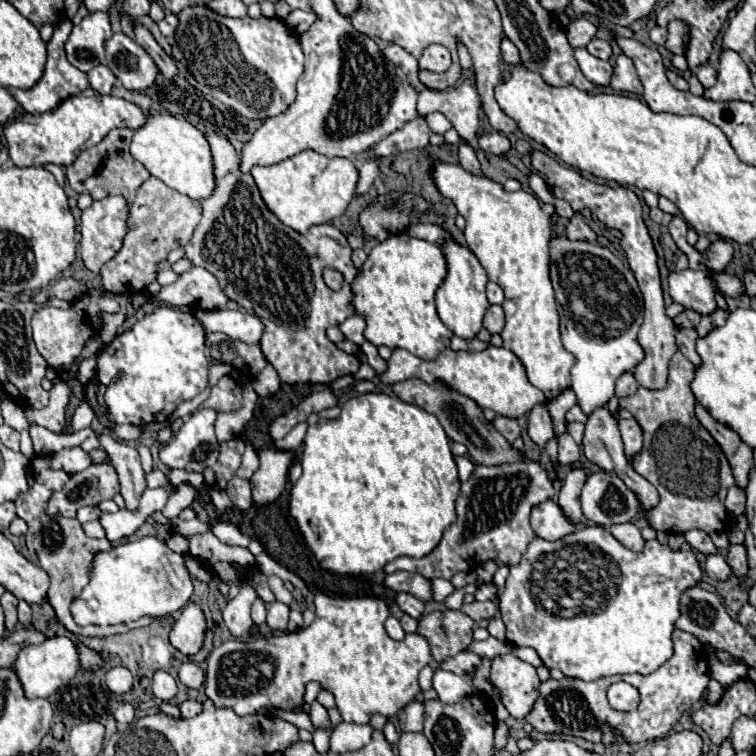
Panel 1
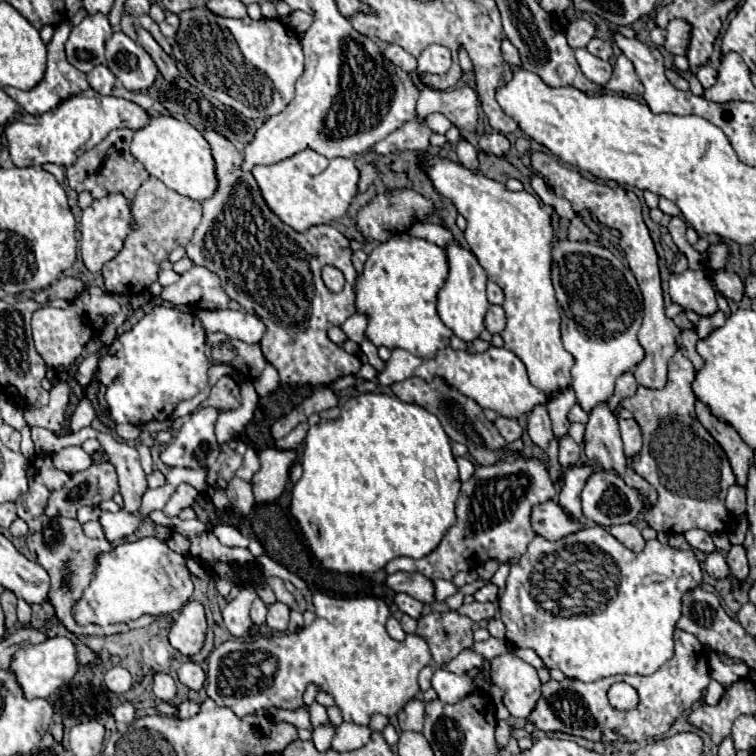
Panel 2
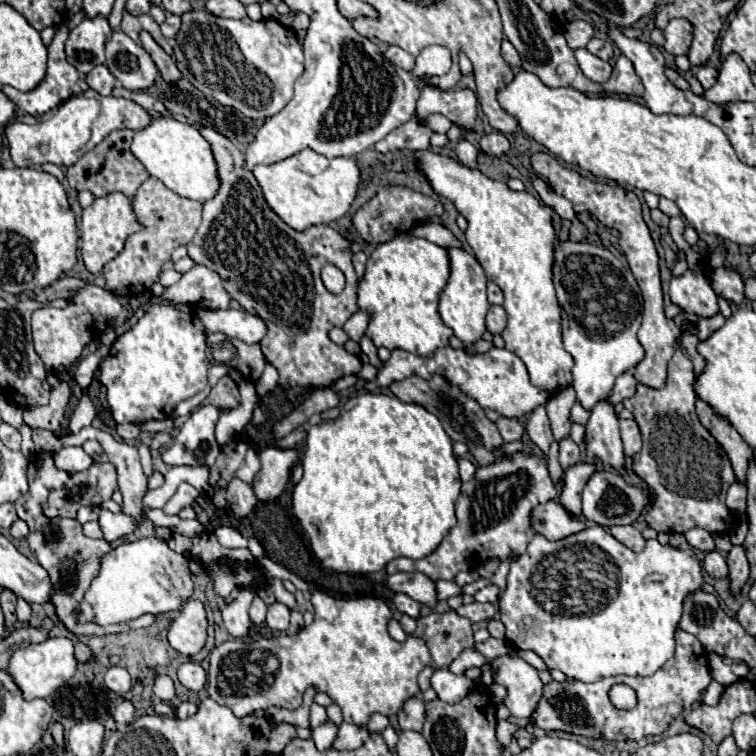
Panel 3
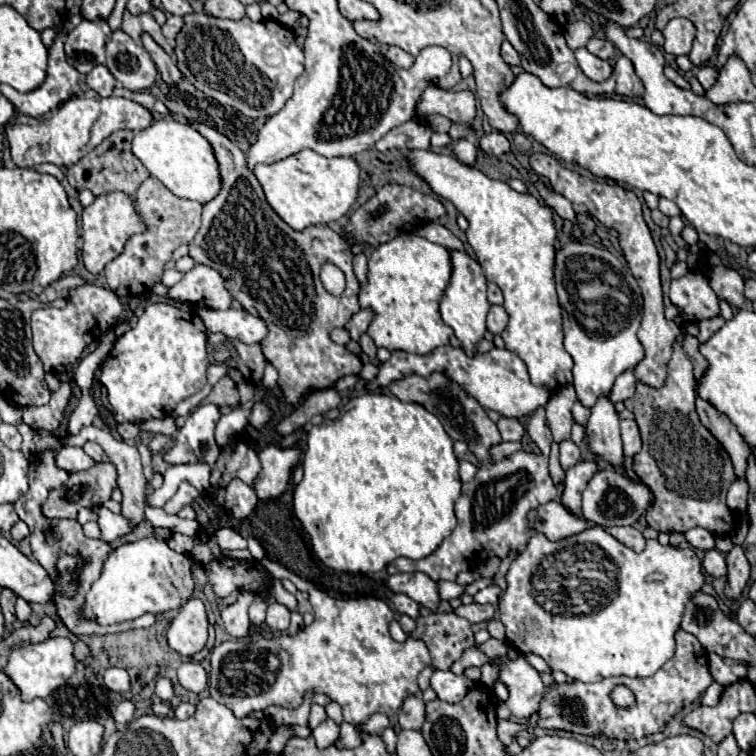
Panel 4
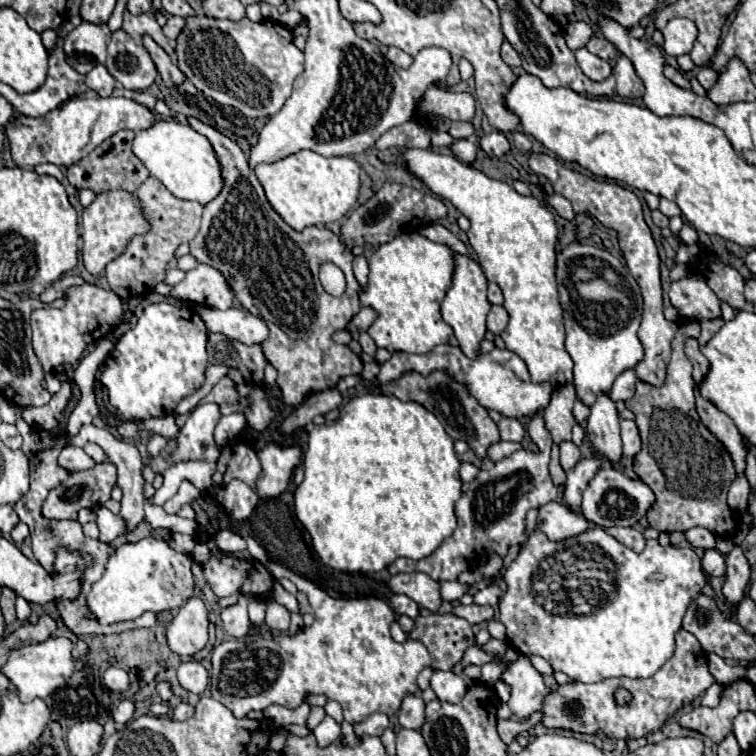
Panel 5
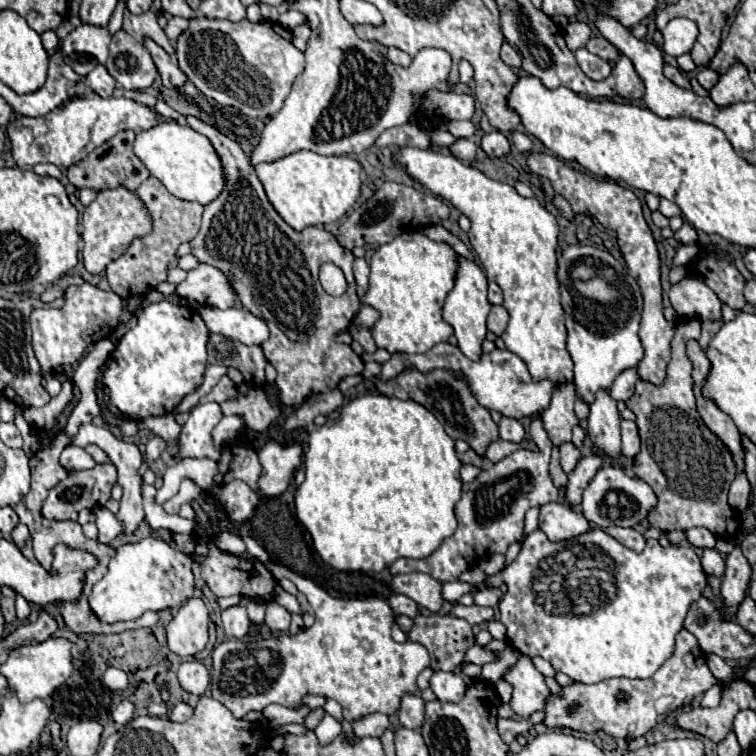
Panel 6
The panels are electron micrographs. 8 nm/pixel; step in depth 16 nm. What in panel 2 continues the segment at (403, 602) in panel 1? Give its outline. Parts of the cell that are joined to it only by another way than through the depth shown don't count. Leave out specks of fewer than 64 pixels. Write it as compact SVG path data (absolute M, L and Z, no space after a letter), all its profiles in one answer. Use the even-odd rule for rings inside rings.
M396 594L394 602L396 602L396 606L398 606L404 614L408 614L408 616L412 616L412 618L416 618L416 620L420 618L420 614L422 614L422 610L424 610L424 602L412 598L410 594Z

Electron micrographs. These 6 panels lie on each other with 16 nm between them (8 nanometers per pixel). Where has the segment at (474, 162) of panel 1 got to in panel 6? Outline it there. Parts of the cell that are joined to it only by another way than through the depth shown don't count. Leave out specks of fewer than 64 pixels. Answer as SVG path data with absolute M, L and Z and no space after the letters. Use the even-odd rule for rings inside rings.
M456 140L456 142L450 146L450 152L452 152L458 160L472 162L474 156L476 156L476 144L474 144L472 140Z

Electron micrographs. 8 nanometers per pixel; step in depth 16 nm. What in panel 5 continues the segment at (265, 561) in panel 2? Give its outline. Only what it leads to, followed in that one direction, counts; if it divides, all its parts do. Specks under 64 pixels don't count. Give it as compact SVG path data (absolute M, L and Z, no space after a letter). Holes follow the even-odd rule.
M266 560L264 566L276 578L288 578L296 584L300 592L308 594L308 600L316 610L316 620L310 628L300 630L294 636L282 634L278 638L260 638L256 642L240 642L228 640L212 650L212 670L210 670L210 696L232 710L236 718L244 718L252 710L264 710L270 704L280 704L284 708L298 708L304 700L306 692L326 694L330 700L336 700L342 706L344 720L350 724L366 720L374 712L382 712L392 716L398 712L404 696L416 694L418 684L416 676L430 666L430 654L420 644L420 640L408 638L404 644L398 644L390 636L390 624L394 620L394 612L390 606L374 596L364 598L332 598L327 591L311 580L298 576L282 564Z

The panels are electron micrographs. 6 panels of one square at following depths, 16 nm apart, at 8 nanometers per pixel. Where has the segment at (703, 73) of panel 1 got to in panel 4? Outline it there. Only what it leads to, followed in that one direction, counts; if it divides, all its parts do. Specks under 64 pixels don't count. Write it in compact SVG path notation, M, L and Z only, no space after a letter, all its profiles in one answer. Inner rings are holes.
M700 66L700 68L696 70L696 78L698 78L698 82L704 86L704 90L708 90L708 88L714 86L714 82L716 82L716 78L718 78L718 70L712 68L712 66Z

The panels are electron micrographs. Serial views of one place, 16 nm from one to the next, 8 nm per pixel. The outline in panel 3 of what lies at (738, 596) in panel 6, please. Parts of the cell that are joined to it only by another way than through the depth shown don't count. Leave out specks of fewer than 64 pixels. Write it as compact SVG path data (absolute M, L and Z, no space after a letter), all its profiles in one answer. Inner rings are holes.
M732 546L732 550L726 556L726 562L728 562L728 568L730 568L730 582L732 582L730 590L738 592L746 584L748 574L750 574L750 566L748 566L744 548L742 546Z

